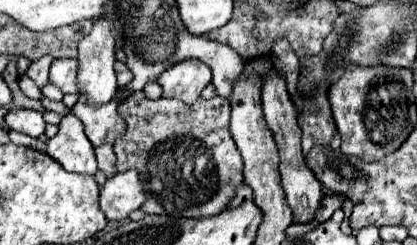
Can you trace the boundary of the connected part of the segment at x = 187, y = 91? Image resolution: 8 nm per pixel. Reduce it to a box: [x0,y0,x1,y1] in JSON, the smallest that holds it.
[158,60,210,104]

